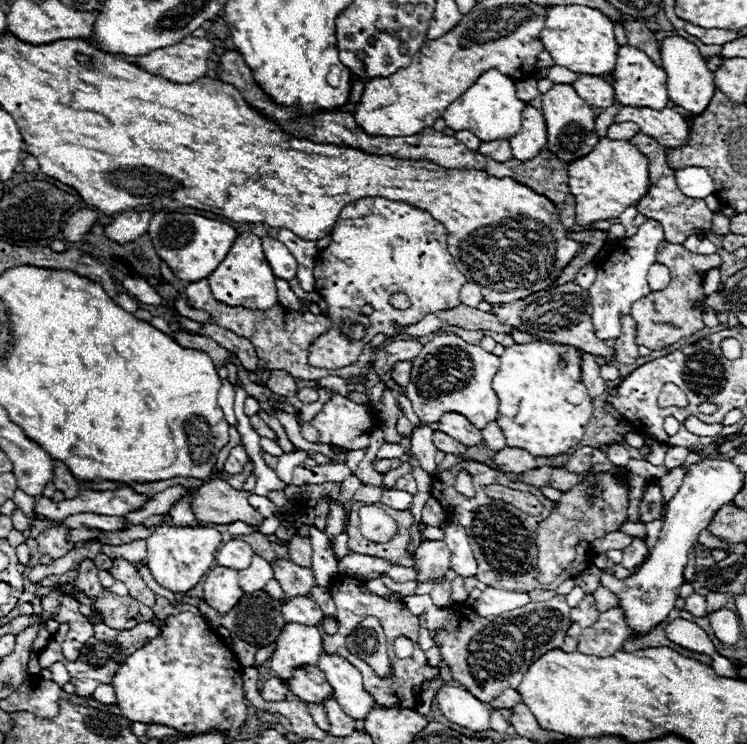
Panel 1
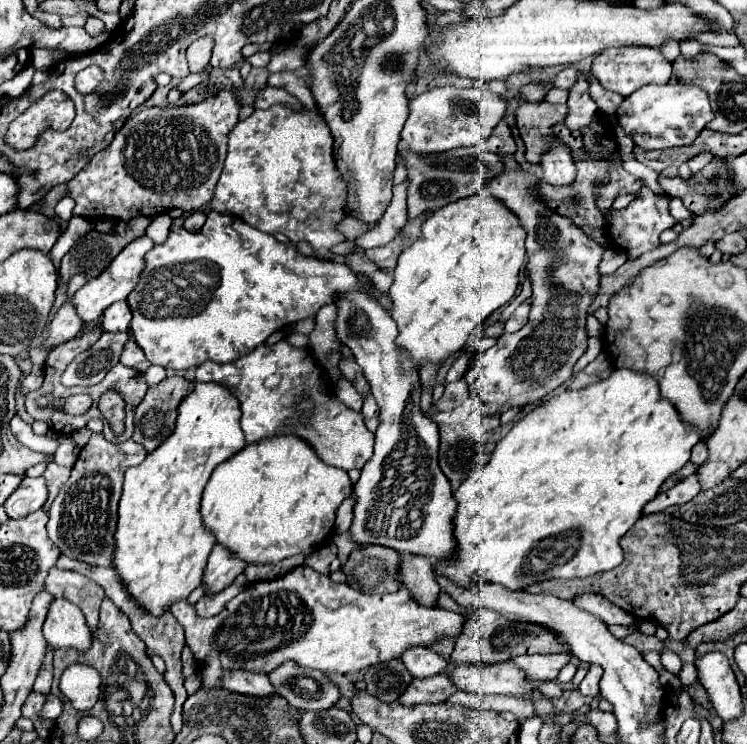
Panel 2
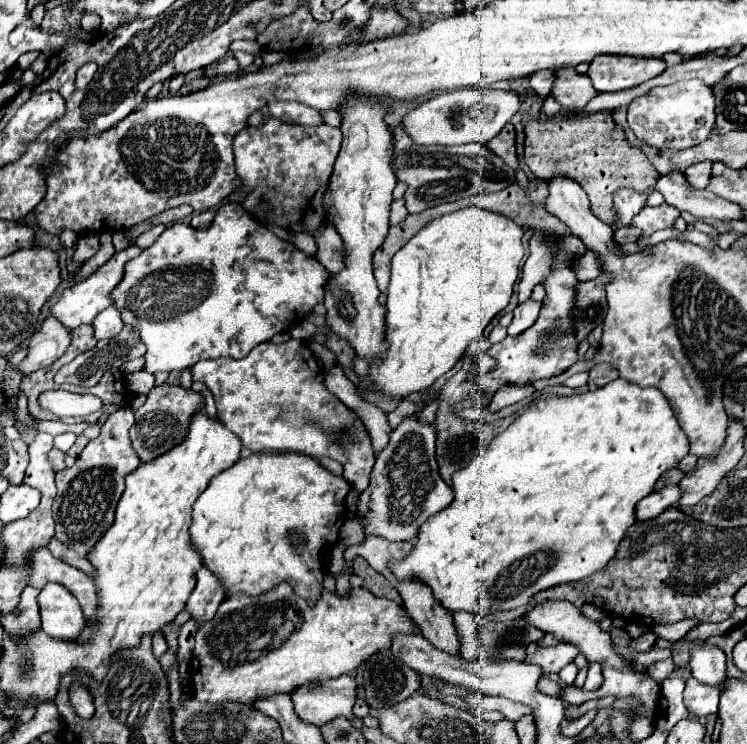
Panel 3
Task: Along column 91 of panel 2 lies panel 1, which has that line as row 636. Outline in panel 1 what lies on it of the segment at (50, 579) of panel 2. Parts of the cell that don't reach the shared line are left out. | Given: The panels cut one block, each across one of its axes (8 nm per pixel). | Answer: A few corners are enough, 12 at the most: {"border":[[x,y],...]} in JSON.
{"border":[[620,608],[582,629],[578,652],[610,656],[630,630]]}

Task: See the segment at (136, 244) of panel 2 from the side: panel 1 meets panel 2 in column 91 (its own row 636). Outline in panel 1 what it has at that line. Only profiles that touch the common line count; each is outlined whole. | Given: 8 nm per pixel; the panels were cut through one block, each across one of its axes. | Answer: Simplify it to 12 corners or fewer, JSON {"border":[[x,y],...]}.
{"border":[[286,624],[270,668],[282,680],[304,664],[316,666],[322,634]]}

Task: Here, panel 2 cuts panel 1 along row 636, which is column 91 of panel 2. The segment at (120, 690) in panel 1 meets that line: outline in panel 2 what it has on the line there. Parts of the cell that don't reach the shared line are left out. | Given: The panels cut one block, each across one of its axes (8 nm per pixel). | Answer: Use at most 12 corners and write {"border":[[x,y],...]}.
{"border":[[240,100],[142,108],[66,184],[74,216],[214,198]]}

